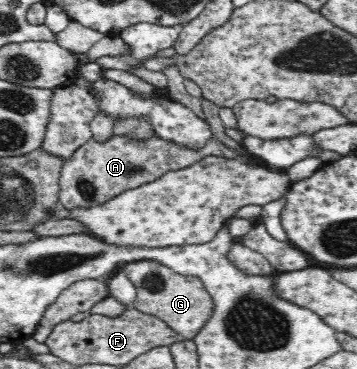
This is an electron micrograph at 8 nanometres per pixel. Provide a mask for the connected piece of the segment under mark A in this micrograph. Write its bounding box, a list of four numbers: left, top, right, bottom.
[58,133,238,209]

